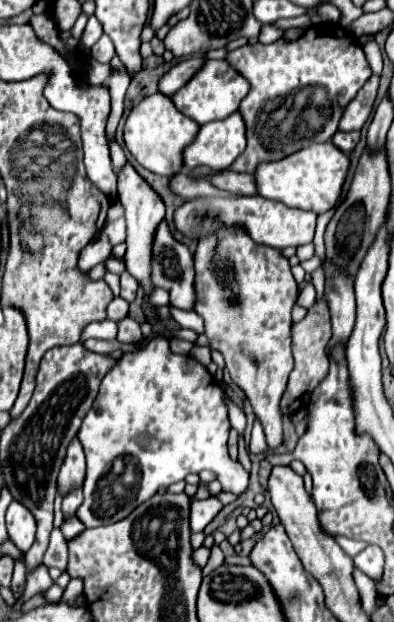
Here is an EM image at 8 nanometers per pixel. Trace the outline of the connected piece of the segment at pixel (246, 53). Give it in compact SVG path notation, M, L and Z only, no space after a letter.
M320 23L308 27L296 41L280 39L264 45L244 45L228 51L226 61L250 83L250 93L240 103L248 145L232 163L234 171L254 173L262 161L278 161L314 143L326 143L338 129L344 107L372 75L364 51L340 25Z

